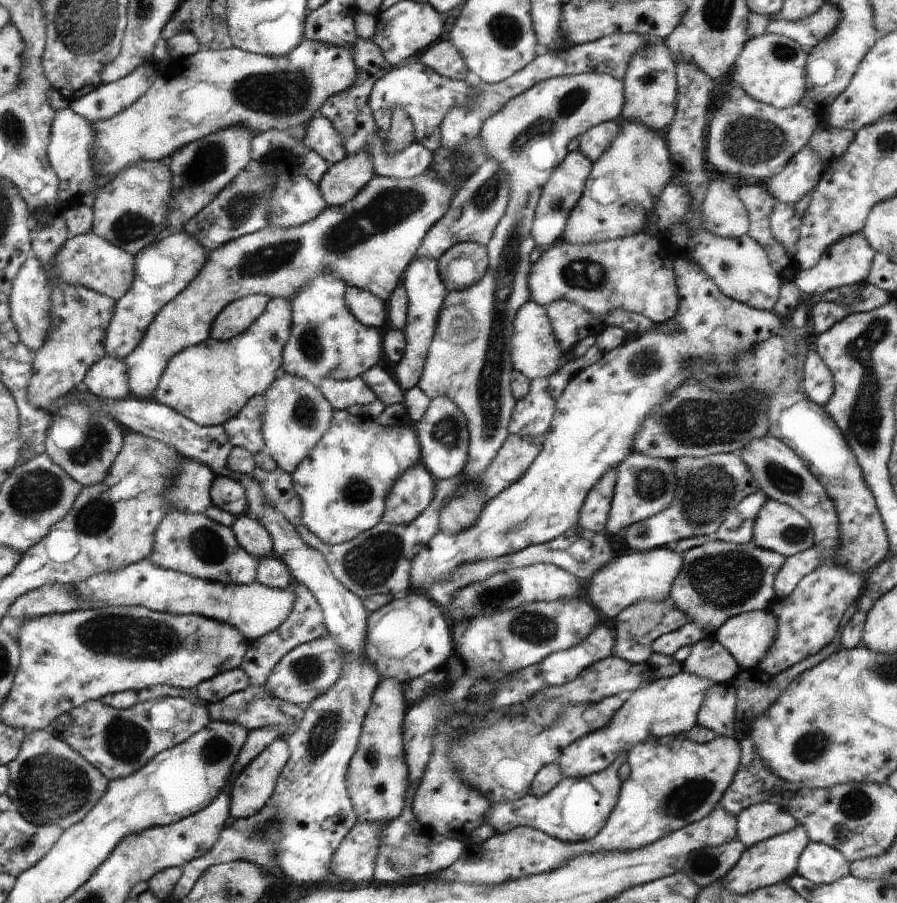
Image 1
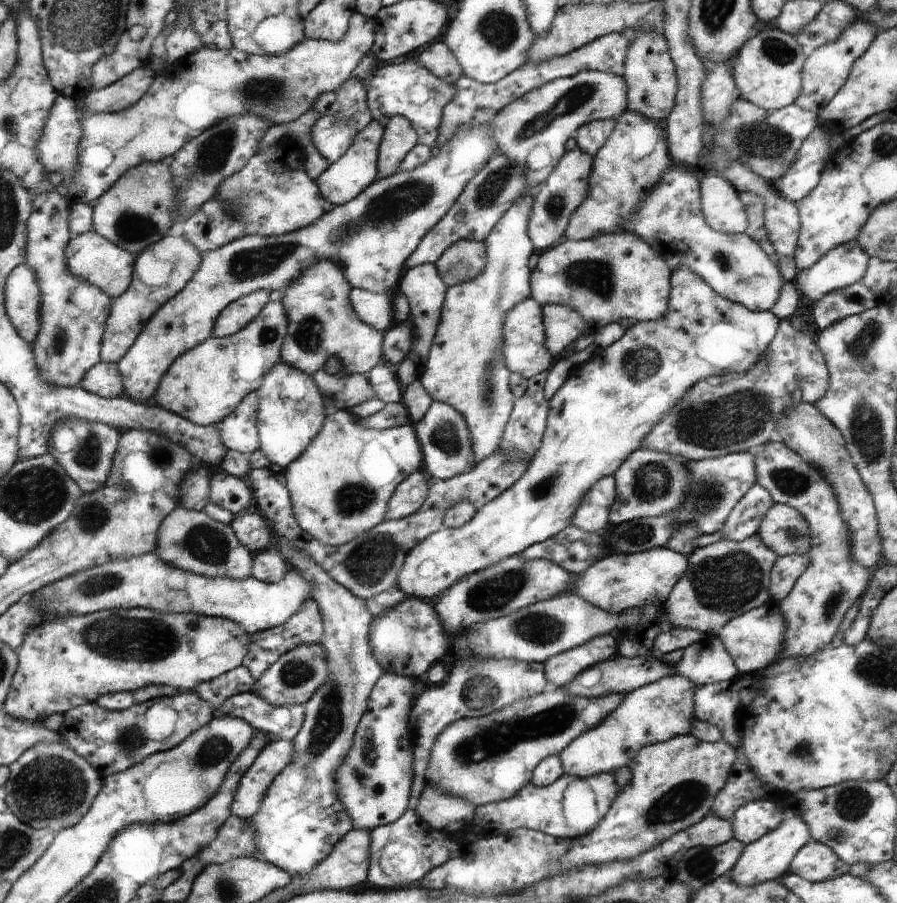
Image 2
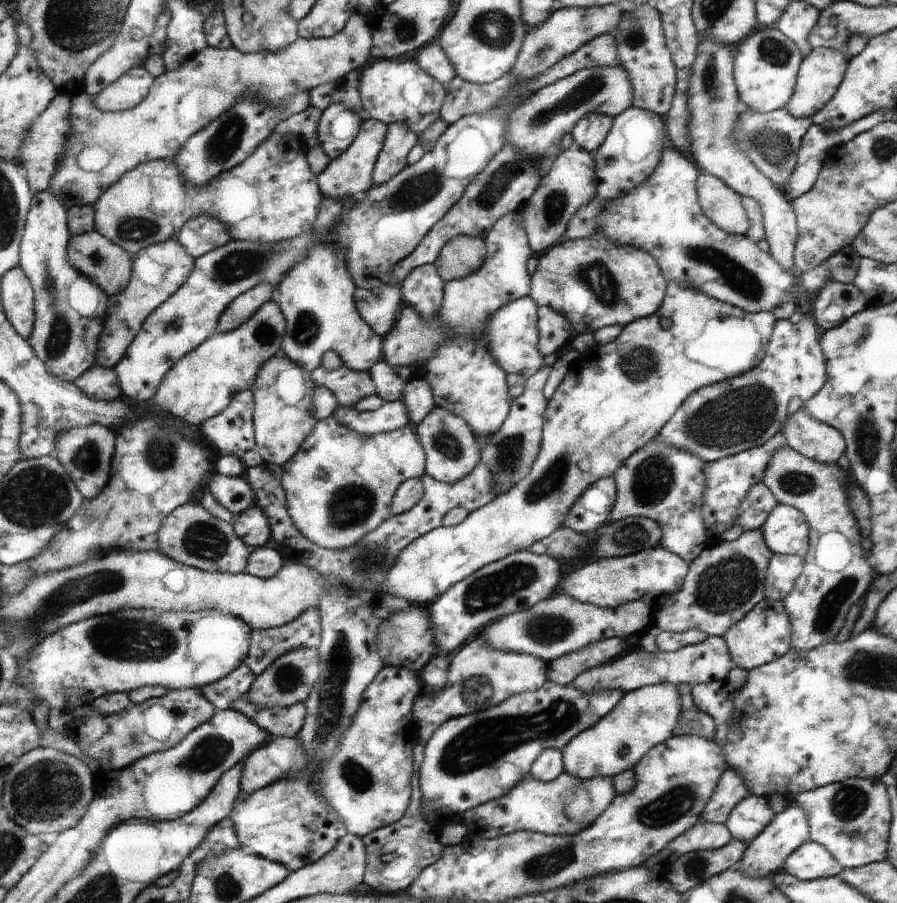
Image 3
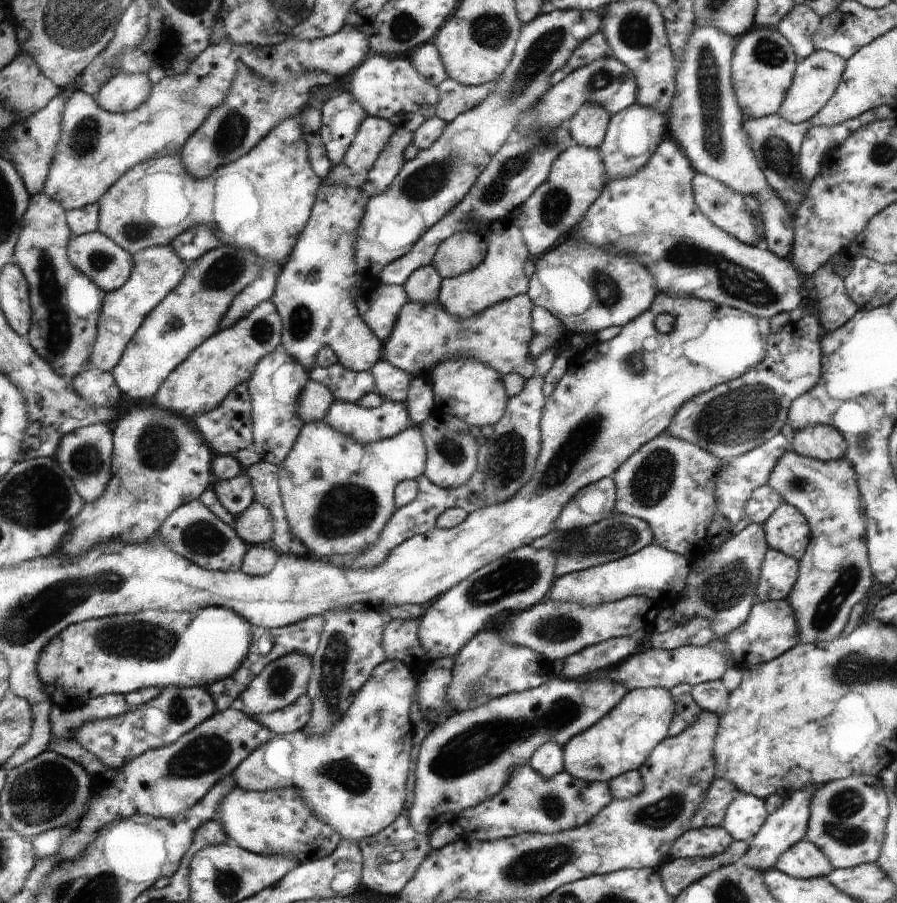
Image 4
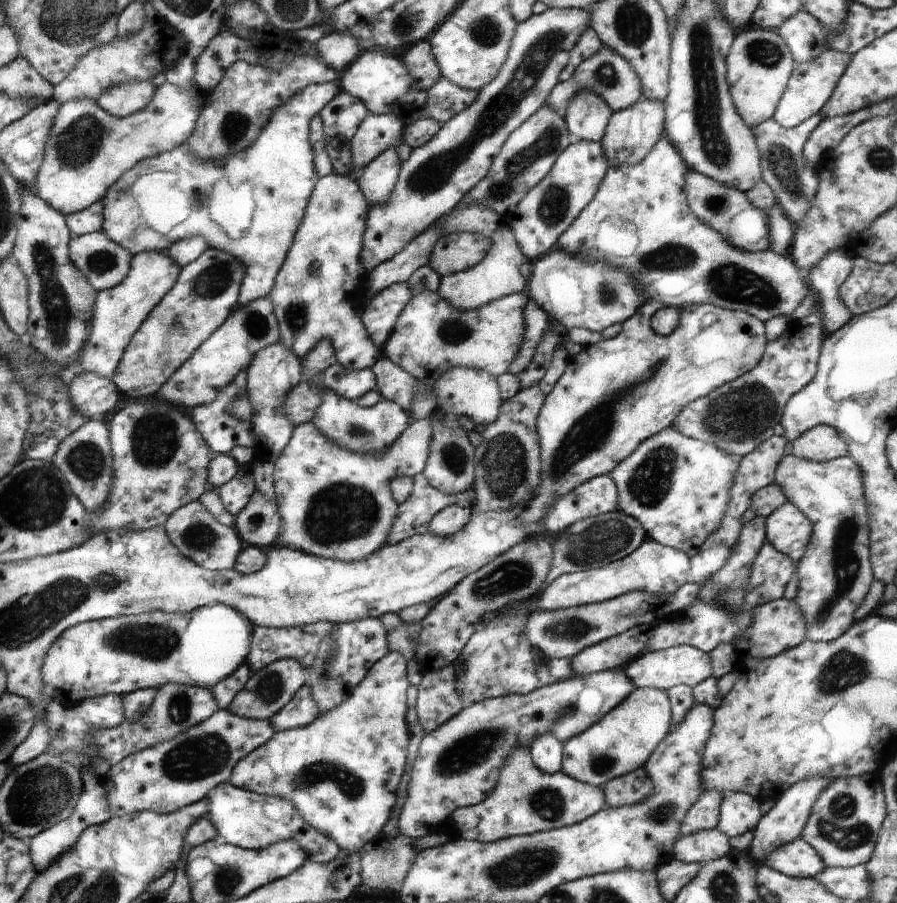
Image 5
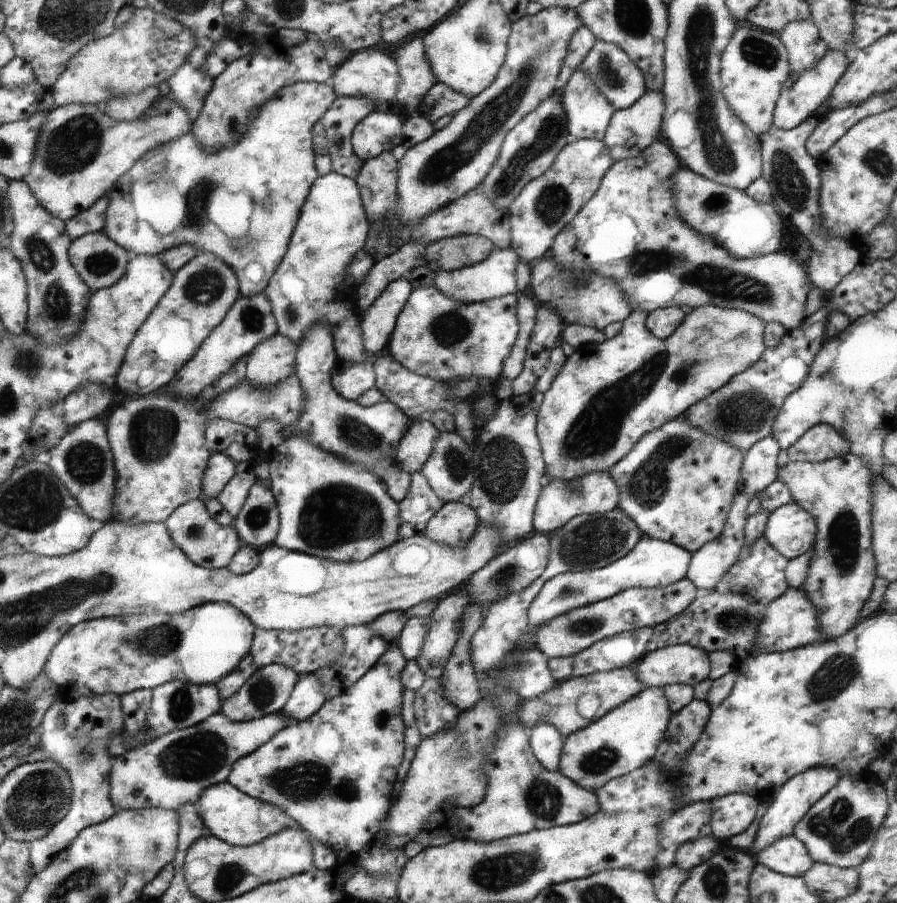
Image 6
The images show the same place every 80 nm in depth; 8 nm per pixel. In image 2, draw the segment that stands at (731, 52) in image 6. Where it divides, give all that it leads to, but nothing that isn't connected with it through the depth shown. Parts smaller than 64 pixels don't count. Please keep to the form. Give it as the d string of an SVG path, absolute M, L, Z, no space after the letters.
M774 25L753 33L731 61L733 77L741 98L766 110L784 109L796 102L803 88L802 74L806 56L801 43L794 36Z

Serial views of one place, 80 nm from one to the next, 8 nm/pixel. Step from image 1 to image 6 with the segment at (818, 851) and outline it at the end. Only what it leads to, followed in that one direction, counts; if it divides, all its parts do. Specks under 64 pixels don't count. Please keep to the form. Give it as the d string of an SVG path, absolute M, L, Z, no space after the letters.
M794 836L781 838L764 850L752 850L751 854L756 863L791 877L803 877L816 864L805 843Z

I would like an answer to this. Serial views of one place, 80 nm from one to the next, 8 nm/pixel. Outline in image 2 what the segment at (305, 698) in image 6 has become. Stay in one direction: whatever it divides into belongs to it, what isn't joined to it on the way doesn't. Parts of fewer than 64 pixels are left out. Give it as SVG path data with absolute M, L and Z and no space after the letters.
M252 690L227 698L220 706L213 709L213 716L245 720L256 732L292 743L304 724L305 707L274 706Z

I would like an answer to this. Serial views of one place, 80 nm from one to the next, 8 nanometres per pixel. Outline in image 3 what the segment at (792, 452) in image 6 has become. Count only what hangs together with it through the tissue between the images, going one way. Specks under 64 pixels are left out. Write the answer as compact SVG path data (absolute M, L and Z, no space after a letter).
M798 409L786 420L782 432L787 446L806 458L826 465L844 463L845 440L839 430Z

